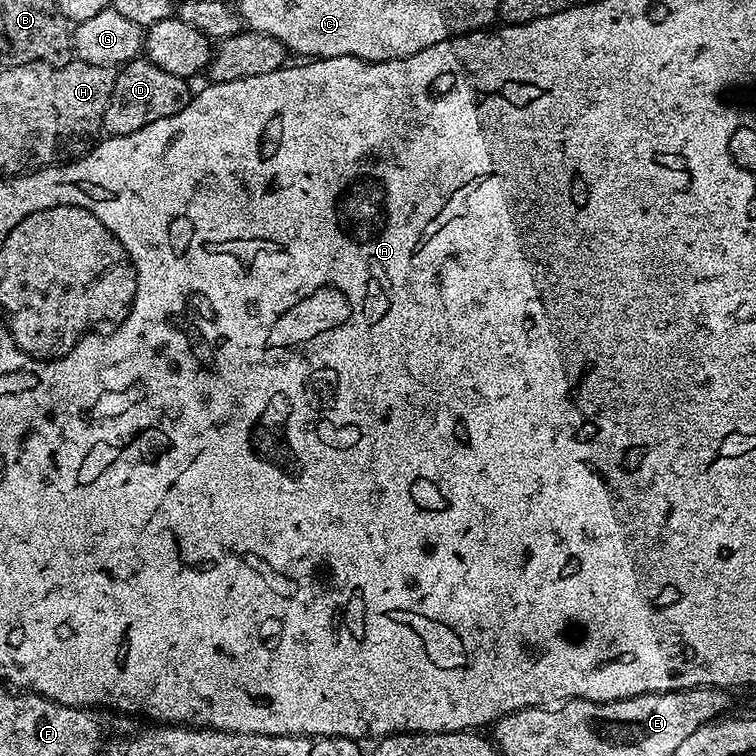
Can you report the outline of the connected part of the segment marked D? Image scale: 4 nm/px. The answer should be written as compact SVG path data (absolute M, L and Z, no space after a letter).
M147 58L128 61L116 72L114 90L110 90L110 102L106 102L103 131L108 136L134 134L134 130L142 130L142 126L150 126L150 122L158 122L158 118L170 118L178 114L192 101L193 89L188 89L189 81L178 74L170 74L170 70L162 70L162 66L154 66Z

